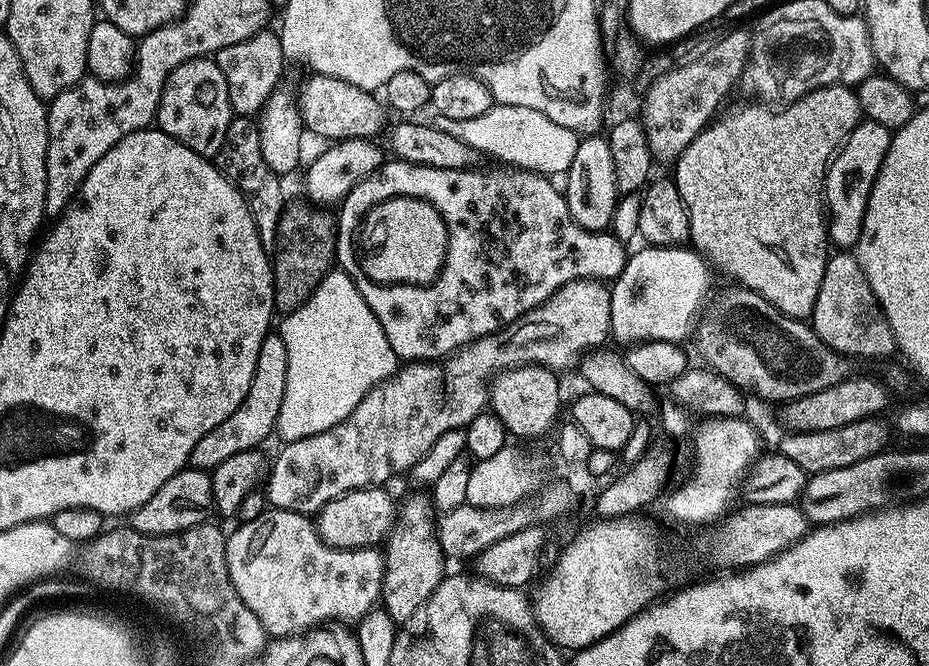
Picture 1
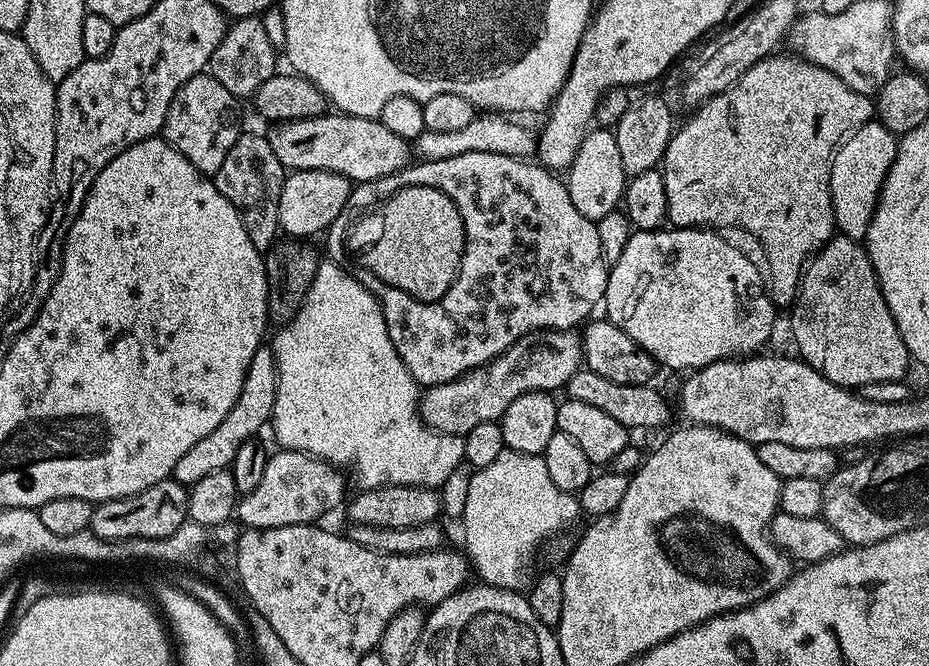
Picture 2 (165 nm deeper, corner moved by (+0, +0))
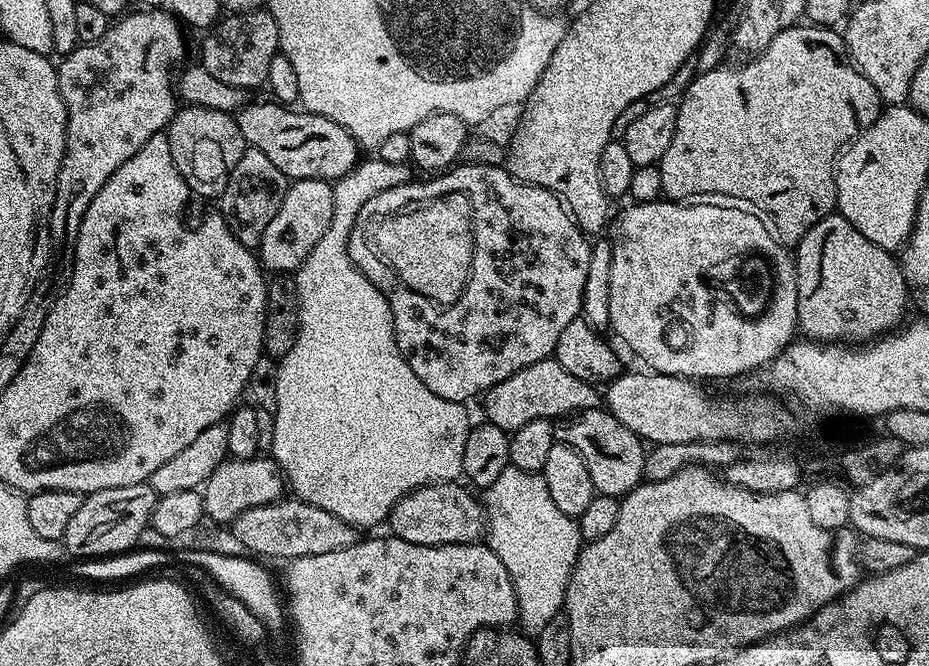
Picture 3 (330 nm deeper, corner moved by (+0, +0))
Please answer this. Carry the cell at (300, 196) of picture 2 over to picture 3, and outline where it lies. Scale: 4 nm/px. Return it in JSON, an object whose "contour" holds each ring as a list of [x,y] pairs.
{"contour":[[[291,181],[286,190],[286,198],[282,198],[282,206],[278,206],[278,214],[270,218],[270,226],[266,226],[260,239],[258,259],[261,265],[272,274],[295,273],[296,269],[304,265],[310,250],[314,250],[318,238],[326,234],[330,218],[334,218],[334,194],[329,181]]]}

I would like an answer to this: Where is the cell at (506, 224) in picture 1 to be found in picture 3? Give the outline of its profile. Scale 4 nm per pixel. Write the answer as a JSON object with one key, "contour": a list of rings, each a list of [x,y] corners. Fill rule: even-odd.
{"contour":[[[475,162],[457,163],[455,166],[441,171],[439,174],[429,175],[427,178],[413,178],[407,180],[402,186],[393,186],[391,190],[382,190],[382,194],[374,194],[374,198],[370,198],[370,202],[366,202],[366,206],[362,206],[362,210],[358,210],[358,218],[356,219],[356,229],[350,234],[350,242],[348,249],[350,250],[350,262],[354,262],[354,266],[362,274],[366,274],[368,281],[376,287],[379,292],[386,298],[386,302],[390,306],[390,314],[394,322],[394,334],[396,335],[396,345],[402,354],[402,358],[406,358],[406,362],[410,366],[410,370],[414,370],[414,374],[418,374],[418,378],[422,382],[422,386],[426,386],[426,390],[438,394],[438,398],[446,398],[447,400],[459,400],[468,402],[471,396],[479,397],[488,391],[498,382],[502,382],[506,378],[510,378],[510,374],[514,374],[518,370],[522,370],[526,366],[530,366],[539,360],[549,359],[555,353],[558,337],[562,335],[562,330],[566,330],[566,326],[570,326],[570,322],[574,322],[580,316],[580,307],[582,306],[582,290],[586,286],[586,274],[590,270],[590,254],[592,253],[592,244],[589,237],[581,232],[580,227],[576,225],[576,221],[572,218],[572,213],[562,203],[559,196],[556,196],[550,190],[539,188],[533,184],[527,184],[521,180],[515,180],[508,172],[508,169],[498,164],[477,164]],[[461,192],[469,200],[470,210],[472,211],[472,228],[473,228],[473,258],[472,268],[469,270],[469,278],[465,284],[464,292],[457,300],[447,306],[437,307],[435,303],[428,300],[424,296],[420,296],[414,290],[404,285],[395,273],[395,270],[385,261],[381,259],[380,253],[374,247],[373,241],[370,239],[369,233],[363,232],[363,228],[367,226],[368,220],[372,222],[379,221],[383,217],[393,216],[396,213],[405,211],[409,207],[408,200],[416,200],[412,202],[427,202],[442,198],[444,195]]]}

